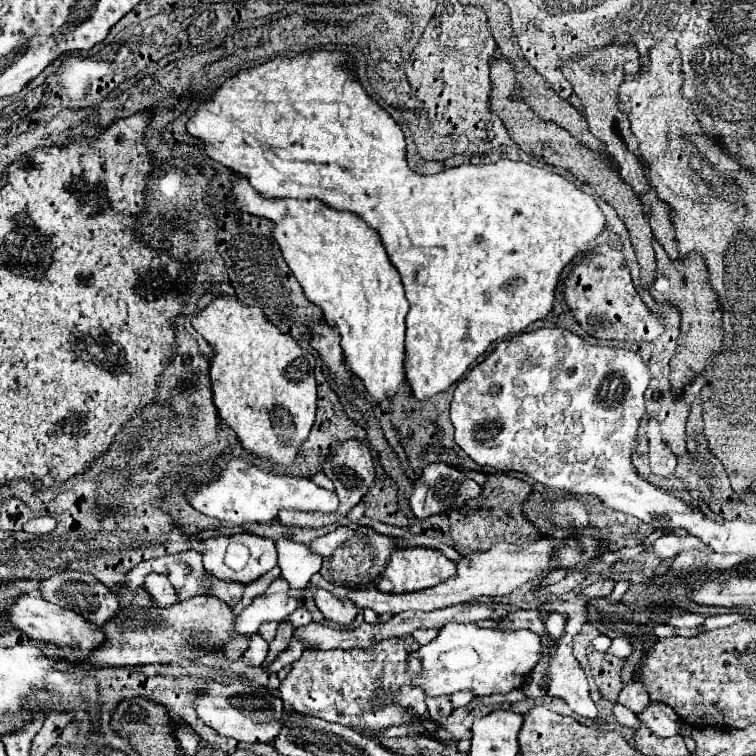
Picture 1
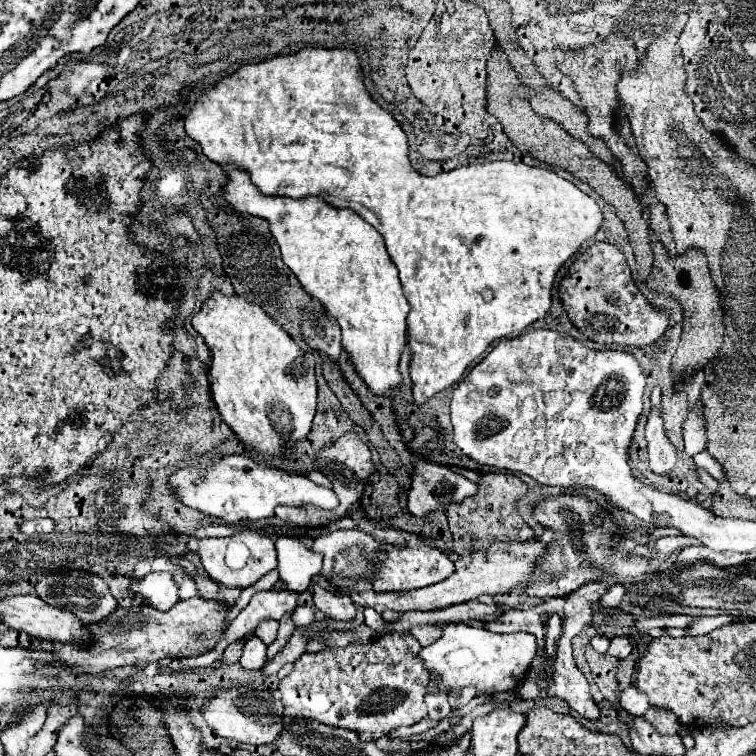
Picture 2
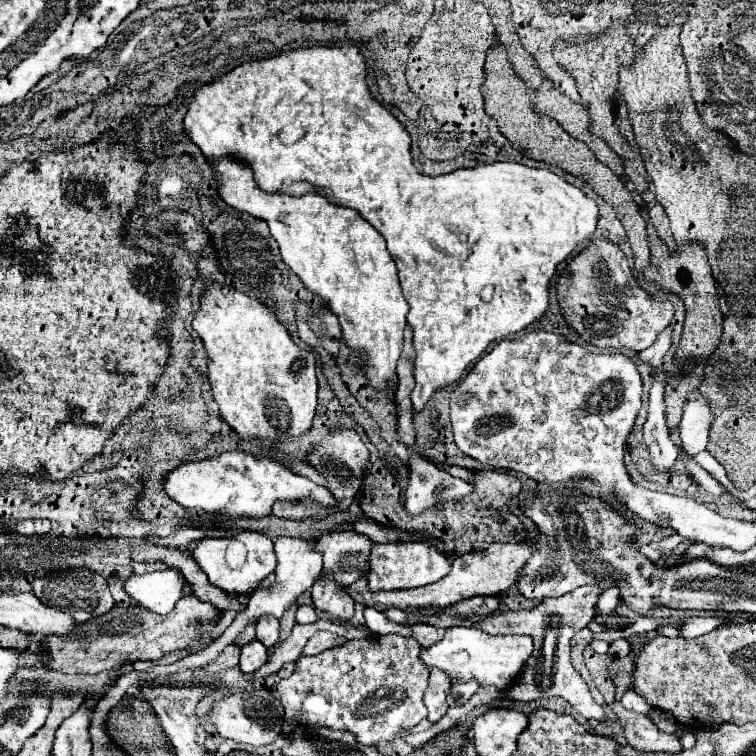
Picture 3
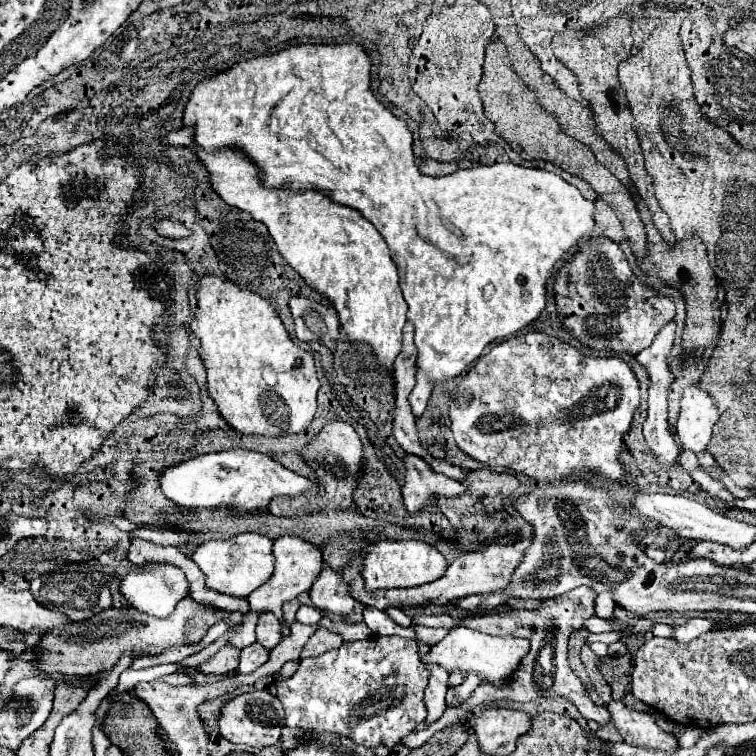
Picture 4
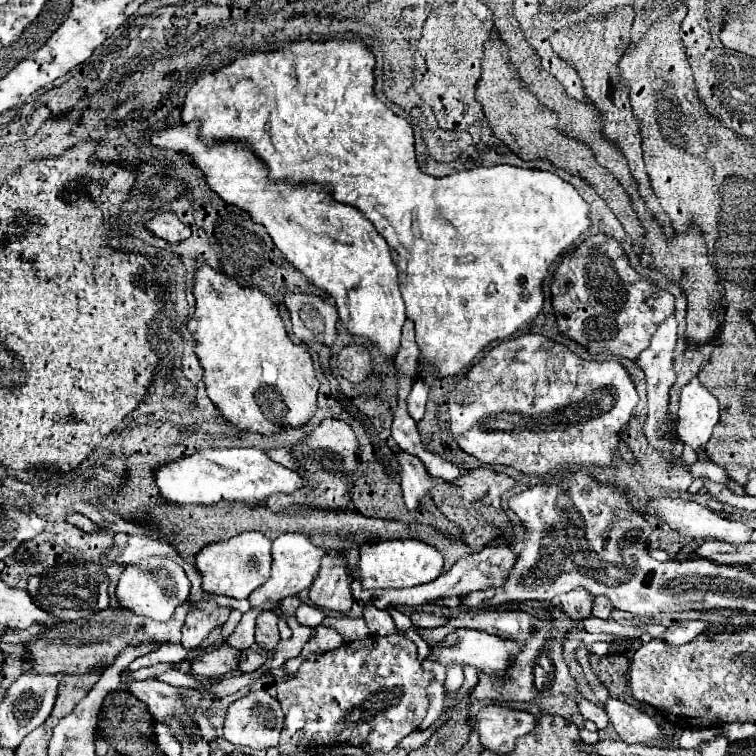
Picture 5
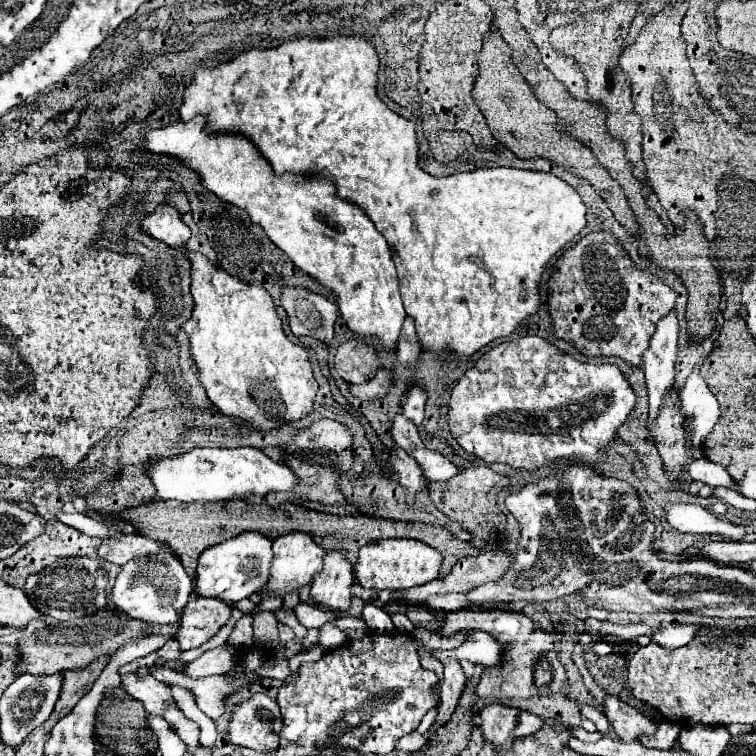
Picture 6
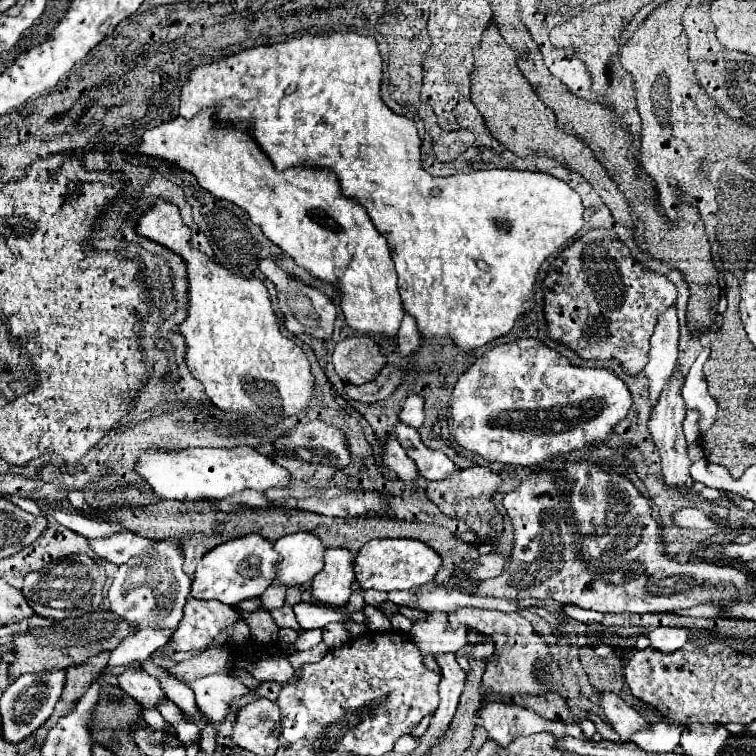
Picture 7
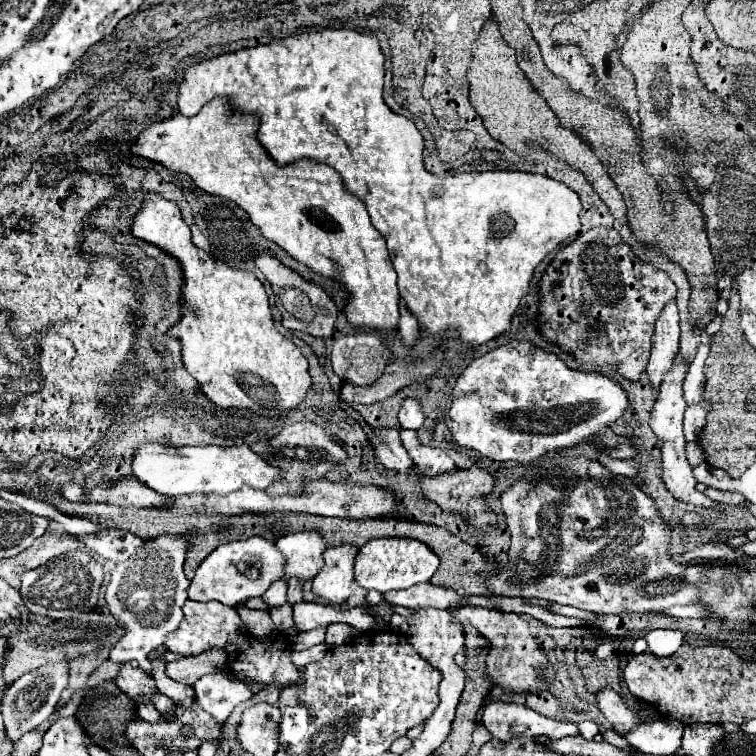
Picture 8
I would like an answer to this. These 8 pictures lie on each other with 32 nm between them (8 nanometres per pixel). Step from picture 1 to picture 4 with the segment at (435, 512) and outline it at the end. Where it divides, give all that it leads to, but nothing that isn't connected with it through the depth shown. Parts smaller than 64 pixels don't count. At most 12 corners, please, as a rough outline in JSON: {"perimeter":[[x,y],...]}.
{"perimeter":[[407,454],[404,504],[416,514],[468,488]]}

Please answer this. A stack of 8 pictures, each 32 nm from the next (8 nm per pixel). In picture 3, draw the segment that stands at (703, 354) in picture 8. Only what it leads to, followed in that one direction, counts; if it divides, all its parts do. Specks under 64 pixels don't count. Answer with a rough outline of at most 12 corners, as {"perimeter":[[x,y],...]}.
{"perimeter":[[702,396],[686,400],[682,450],[706,450],[714,416]]}

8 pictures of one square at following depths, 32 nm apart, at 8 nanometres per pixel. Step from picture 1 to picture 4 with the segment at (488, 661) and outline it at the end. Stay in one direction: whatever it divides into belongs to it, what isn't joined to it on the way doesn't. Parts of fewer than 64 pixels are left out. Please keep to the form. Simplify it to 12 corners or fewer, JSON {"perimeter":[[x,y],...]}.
{"perimeter":[[450,628],[422,662],[502,686],[528,638]]}

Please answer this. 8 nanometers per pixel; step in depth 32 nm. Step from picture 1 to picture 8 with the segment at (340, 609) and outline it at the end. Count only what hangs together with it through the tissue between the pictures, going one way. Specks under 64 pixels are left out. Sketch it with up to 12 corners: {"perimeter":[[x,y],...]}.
{"perimeter":[[334,546],[312,592],[340,606],[354,584],[356,550]]}

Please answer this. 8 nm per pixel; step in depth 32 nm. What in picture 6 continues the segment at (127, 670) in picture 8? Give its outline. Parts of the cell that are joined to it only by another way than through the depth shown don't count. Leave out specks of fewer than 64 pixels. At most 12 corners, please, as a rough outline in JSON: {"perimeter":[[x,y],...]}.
{"perimeter":[[124,674],[122,686],[148,714],[178,706],[172,688],[154,676]]}

